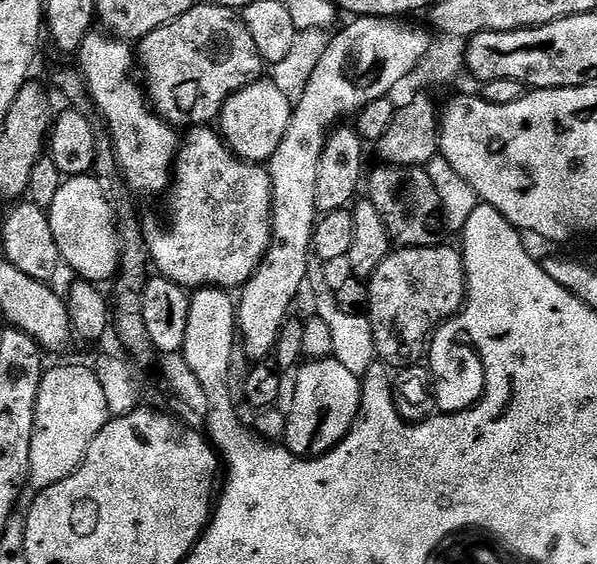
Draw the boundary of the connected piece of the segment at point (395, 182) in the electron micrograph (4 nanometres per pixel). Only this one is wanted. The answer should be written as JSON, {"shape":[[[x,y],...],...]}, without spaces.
{"shape":[[[379,165],[372,175],[370,172],[366,176],[365,195],[373,205],[377,205],[385,229],[399,247],[437,247],[444,242],[441,197],[437,197],[437,189],[433,189],[433,181],[429,181],[426,169]]]}

